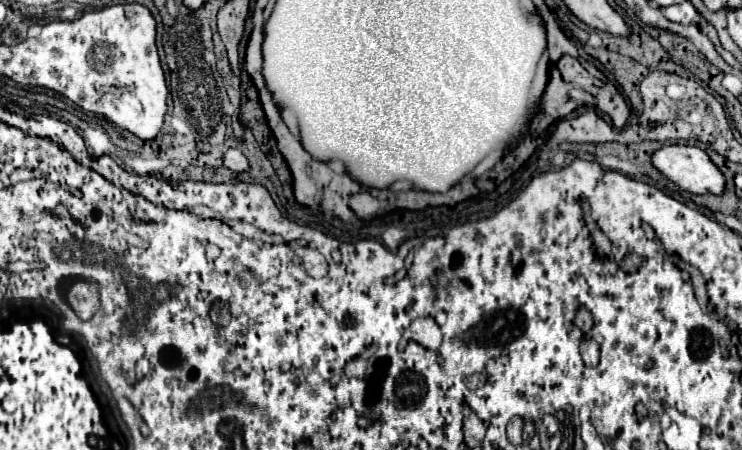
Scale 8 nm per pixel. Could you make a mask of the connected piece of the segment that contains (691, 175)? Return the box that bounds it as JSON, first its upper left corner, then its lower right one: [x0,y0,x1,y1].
[652,144,724,194]

